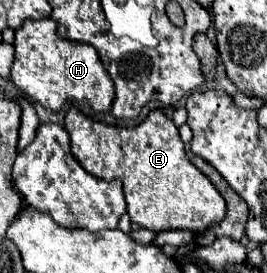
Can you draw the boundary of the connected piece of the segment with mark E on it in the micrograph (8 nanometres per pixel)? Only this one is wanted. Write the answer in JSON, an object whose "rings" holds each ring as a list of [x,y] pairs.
{"rings":[[[71,107],[65,117],[65,129],[71,135],[71,153],[87,173],[123,183],[127,215],[135,225],[155,233],[167,229],[205,233],[211,225],[225,219],[225,199],[187,159],[179,129],[163,111],[151,111],[141,125],[127,129],[93,121],[77,107]]]}

